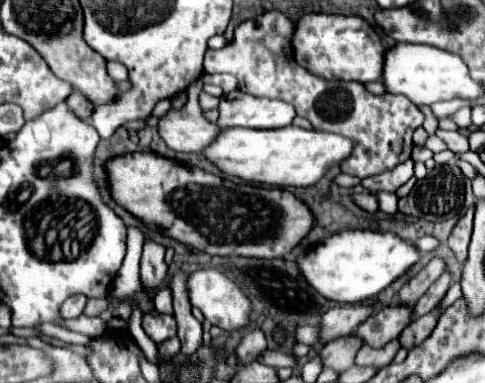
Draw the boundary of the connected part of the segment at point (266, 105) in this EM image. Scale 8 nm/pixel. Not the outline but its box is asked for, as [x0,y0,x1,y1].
[220,91,296,129]

